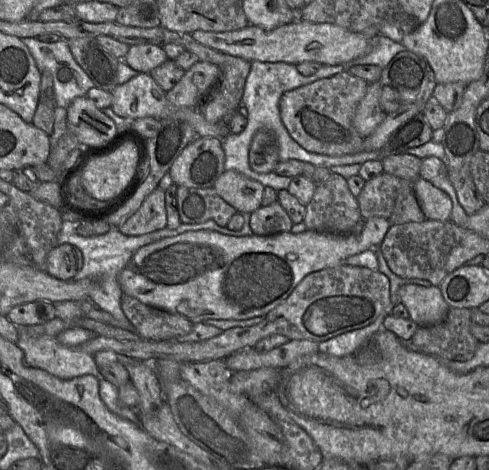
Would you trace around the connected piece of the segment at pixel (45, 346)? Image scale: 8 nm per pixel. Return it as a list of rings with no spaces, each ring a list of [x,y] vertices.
[[[20,333],[16,344],[23,350],[25,362],[29,366],[43,369],[58,378],[101,376],[94,356],[80,347],[61,344],[57,337],[33,337]]]

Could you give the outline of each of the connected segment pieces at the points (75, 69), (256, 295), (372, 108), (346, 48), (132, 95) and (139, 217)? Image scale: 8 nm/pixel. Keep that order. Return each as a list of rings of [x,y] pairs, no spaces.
[[[23,38],[21,40],[29,49],[40,72],[47,71],[52,77],[53,101],[55,103],[53,131],[49,136],[50,147],[52,149],[55,148],[58,140],[68,130],[66,119],[67,107],[75,98],[86,97],[88,91],[94,88],[94,83],[75,61],[66,40],[53,43],[42,42],[37,38]]]
[[[371,217],[363,220],[359,231],[344,235],[305,230],[270,236],[253,234],[235,237],[210,230],[188,231],[139,248],[119,273],[118,280],[123,293],[149,306],[182,315],[193,324],[210,319],[245,320],[265,317],[283,303],[307,275],[344,265],[350,256],[379,247],[389,228],[388,219]]]
[[[380,81],[369,84],[366,95],[356,108],[353,126],[364,139],[370,136],[386,117],[379,103],[382,88]]]
[[[296,19],[273,30],[264,30],[249,24],[243,29],[229,32],[196,30],[191,36],[206,47],[249,62],[285,62],[293,65],[317,62],[322,65],[337,66],[360,58],[372,49],[372,39],[360,33],[348,31],[334,24],[313,23],[303,19]]]
[[[138,73],[135,77],[124,84],[117,85],[112,91],[113,101],[111,109],[114,113],[125,119],[140,119],[144,117],[154,117],[159,120],[175,119],[188,123],[194,128],[197,137],[215,137],[223,139],[227,135],[222,133],[222,129],[217,123],[208,122],[198,108],[178,107],[172,105],[166,92],[157,84],[149,73]]]
[[[156,187],[140,208],[117,229],[128,236],[148,234],[167,226],[165,190]]]

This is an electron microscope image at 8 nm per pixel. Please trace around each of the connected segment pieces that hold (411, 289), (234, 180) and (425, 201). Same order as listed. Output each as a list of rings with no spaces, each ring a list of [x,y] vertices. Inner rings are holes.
[[[406,284],[399,289],[399,297],[408,309],[411,320],[419,326],[443,322],[450,309],[439,286]]]
[[[225,170],[213,185],[213,189],[238,212],[252,213],[261,207],[265,186],[245,175]]]
[[[420,177],[413,183],[417,201],[427,219],[449,221],[452,201],[447,193]]]

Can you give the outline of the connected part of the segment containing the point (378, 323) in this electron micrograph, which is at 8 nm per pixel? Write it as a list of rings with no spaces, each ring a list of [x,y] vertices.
[[[379,317],[375,322],[365,328],[350,331],[338,335],[329,340],[318,342],[319,351],[336,357],[349,355],[364,345],[383,326],[383,318]]]

